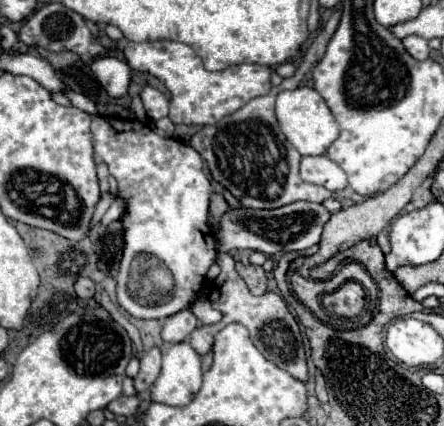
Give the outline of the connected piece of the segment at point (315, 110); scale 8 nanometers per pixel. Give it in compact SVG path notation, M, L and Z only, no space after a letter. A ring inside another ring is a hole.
M297 87L293 91L281 91L277 95L275 114L281 131L285 133L287 141L301 153L301 155L321 155L327 147L337 139L339 125L331 115L325 99L313 87Z

